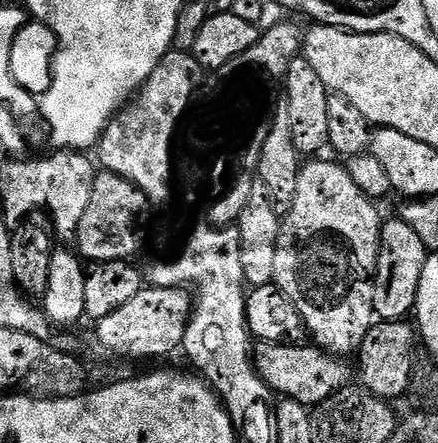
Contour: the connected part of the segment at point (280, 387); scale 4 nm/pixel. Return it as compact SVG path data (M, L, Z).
M259 342L254 347L255 371L269 384L276 395L292 398L308 408L324 402L330 394L348 389L353 382L353 366L350 361L332 356L314 344L282 346L280 342Z

